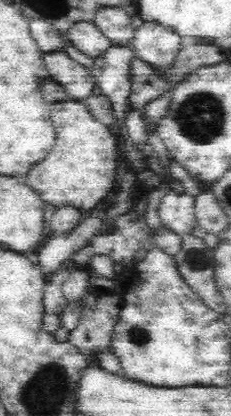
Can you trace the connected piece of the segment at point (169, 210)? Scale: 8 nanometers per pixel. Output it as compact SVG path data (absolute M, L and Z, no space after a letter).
M176 193L164 194L156 206L156 216L162 226L179 235L188 234L194 226L192 198Z

